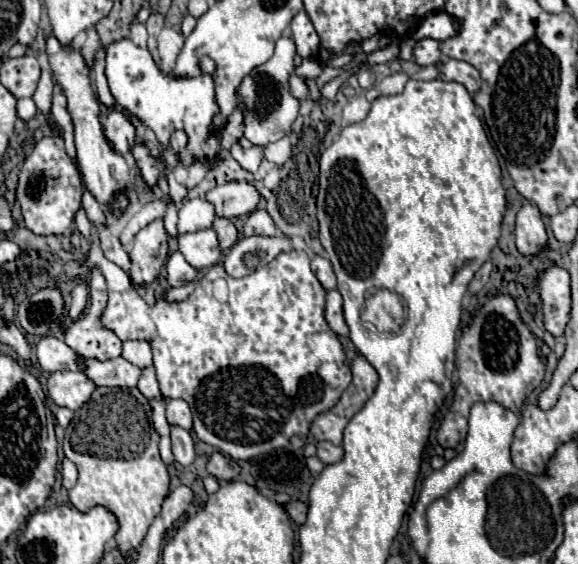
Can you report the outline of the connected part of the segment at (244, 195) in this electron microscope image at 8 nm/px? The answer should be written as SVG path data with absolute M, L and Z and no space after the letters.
M230 181L206 193L206 199L216 207L218 217L244 217L250 215L260 201L260 193L252 183Z

